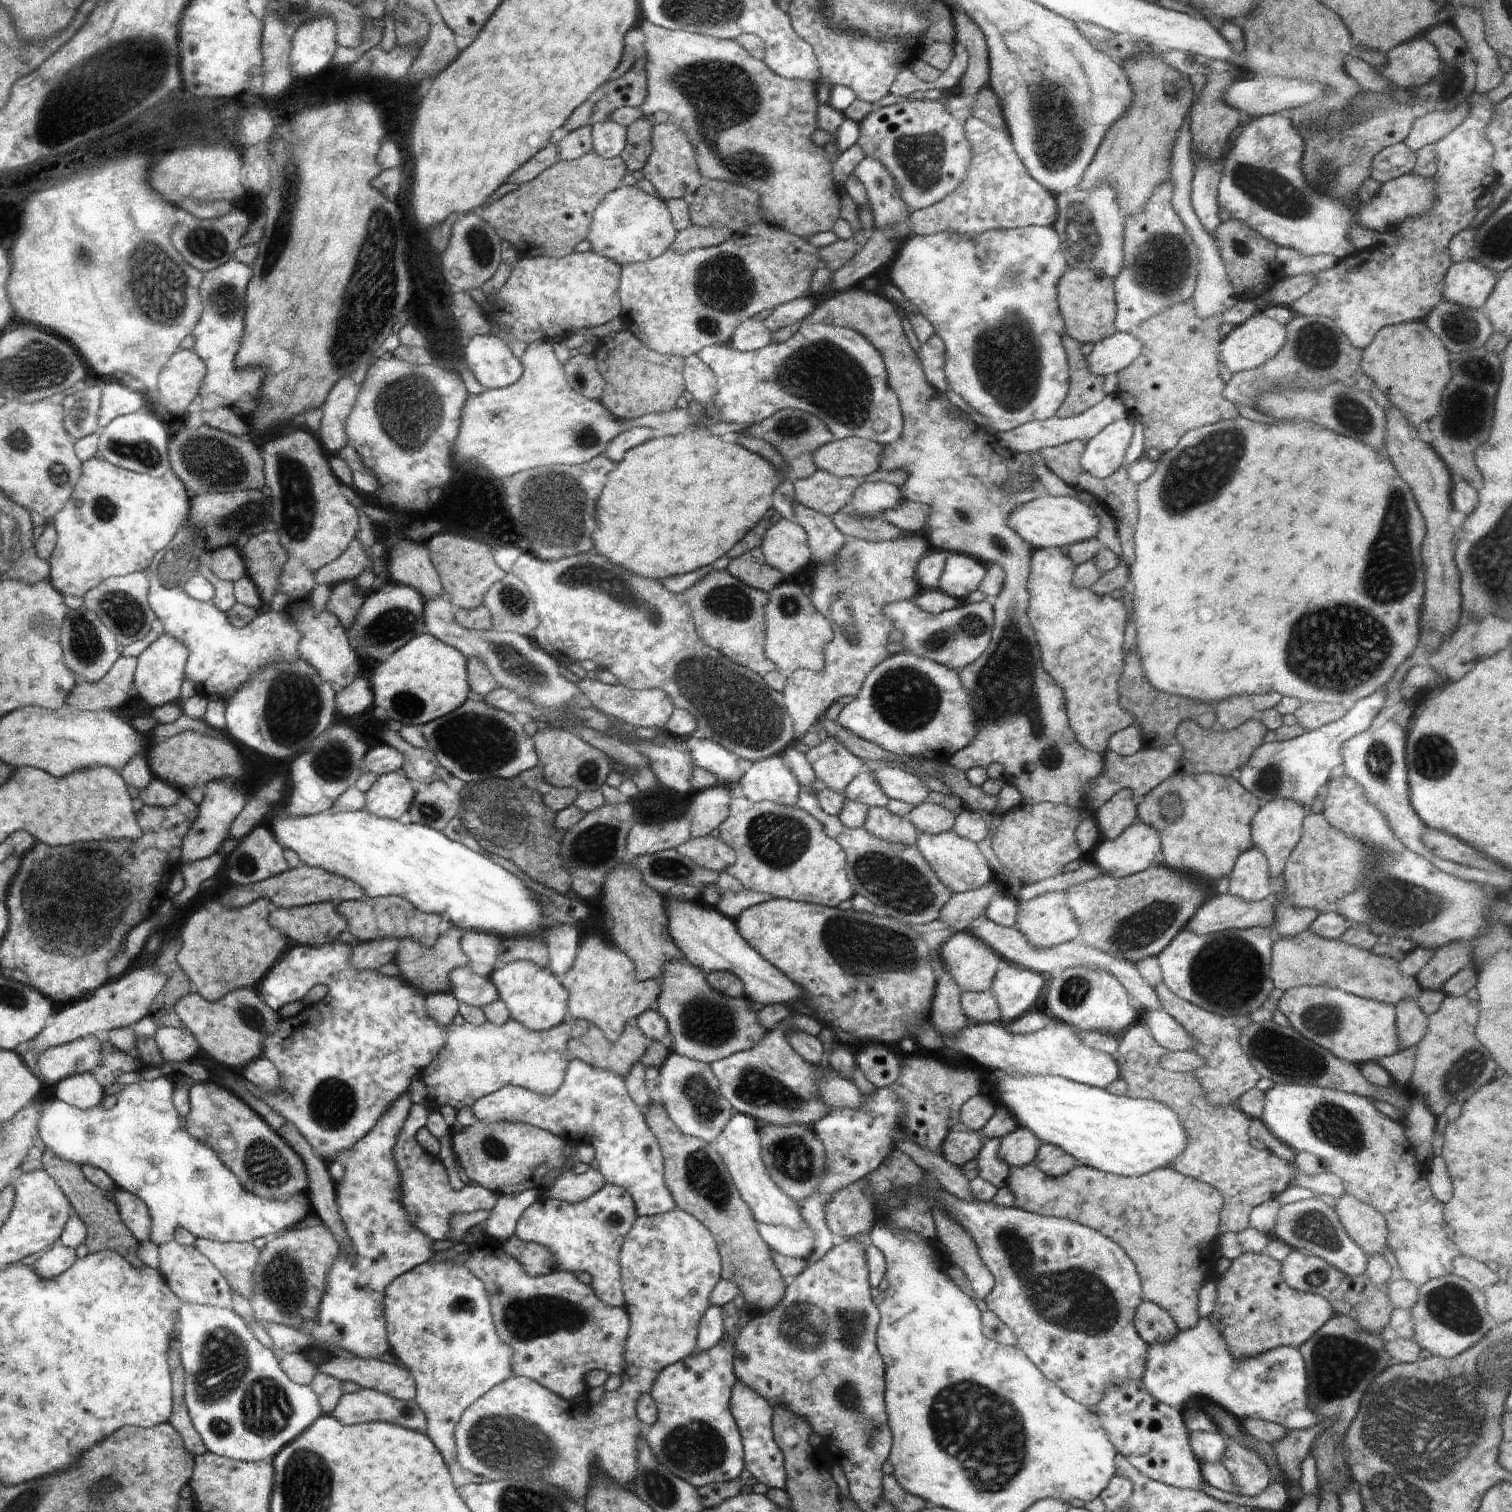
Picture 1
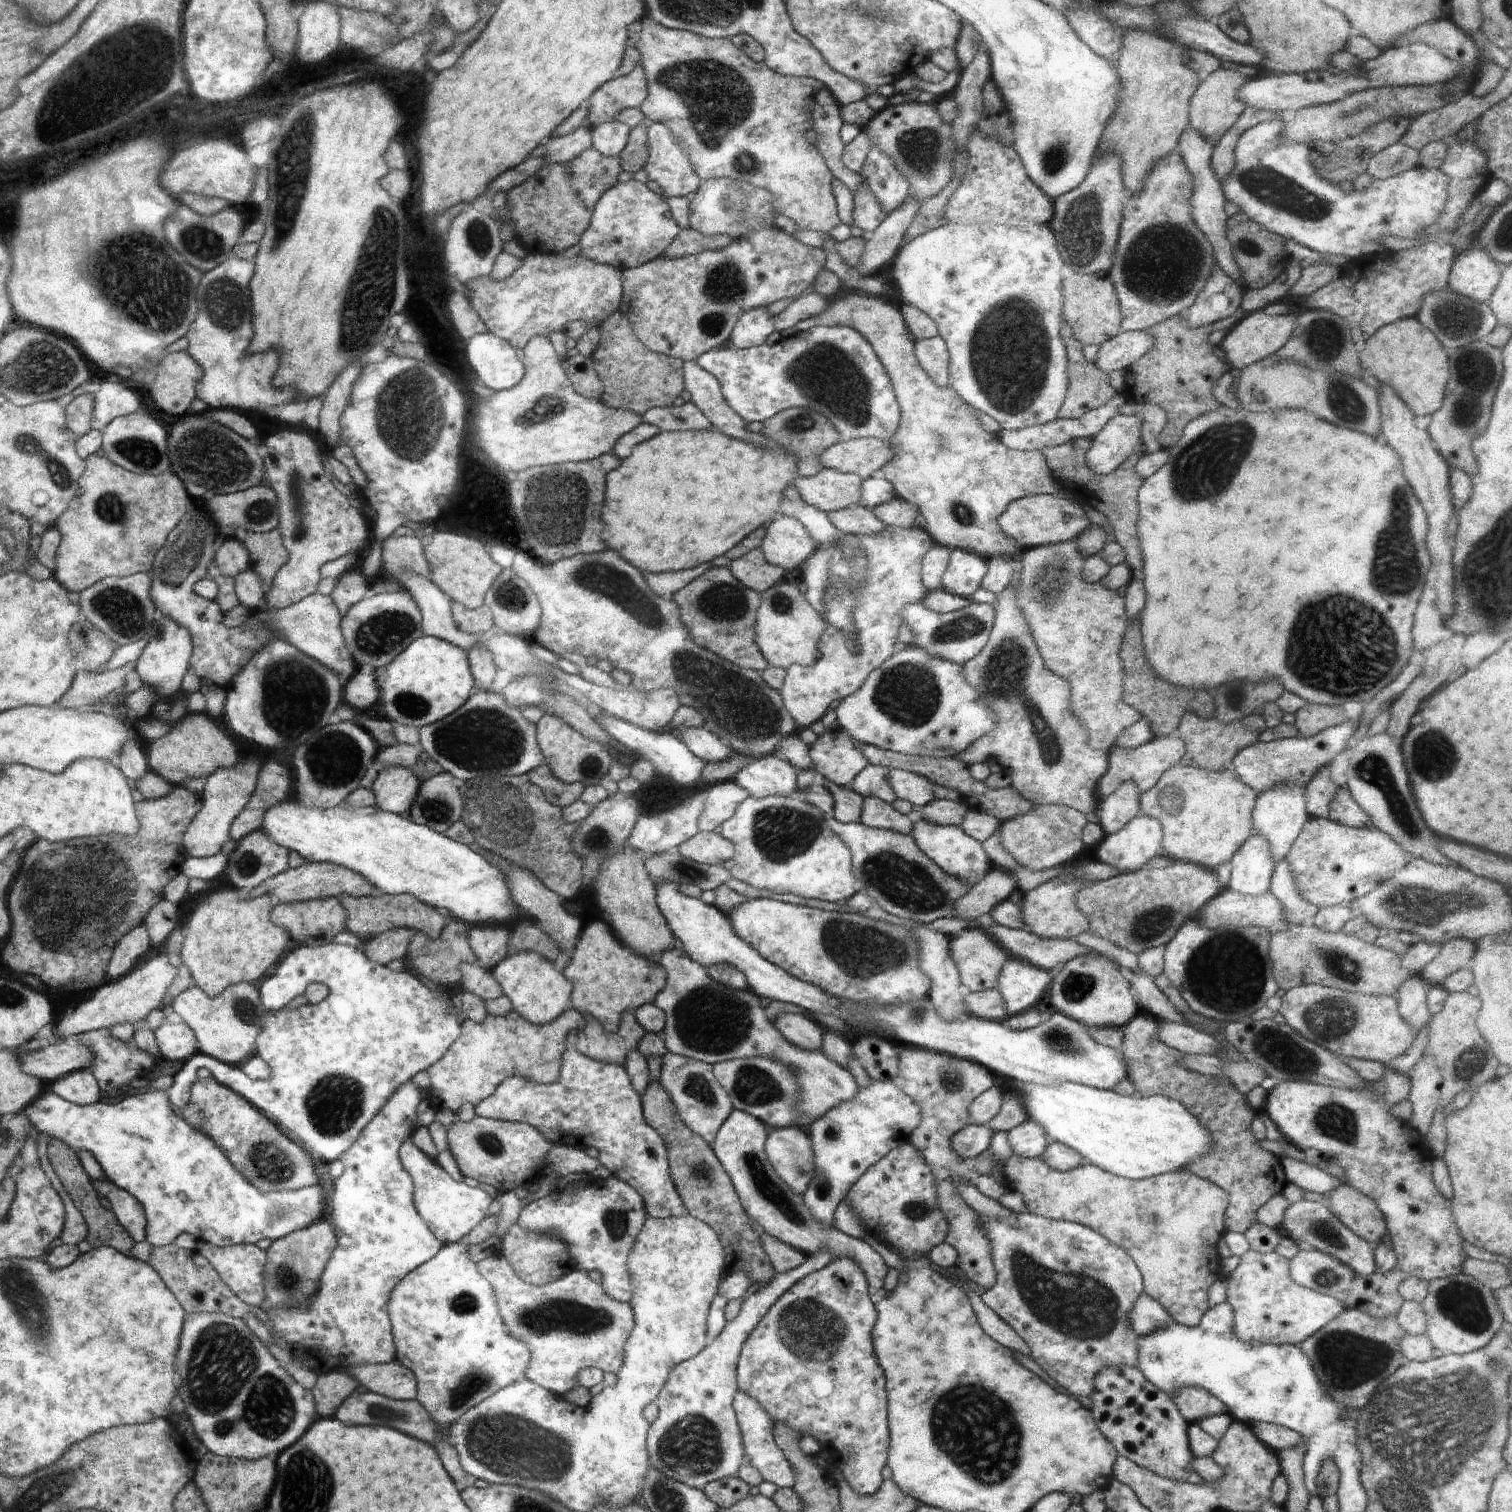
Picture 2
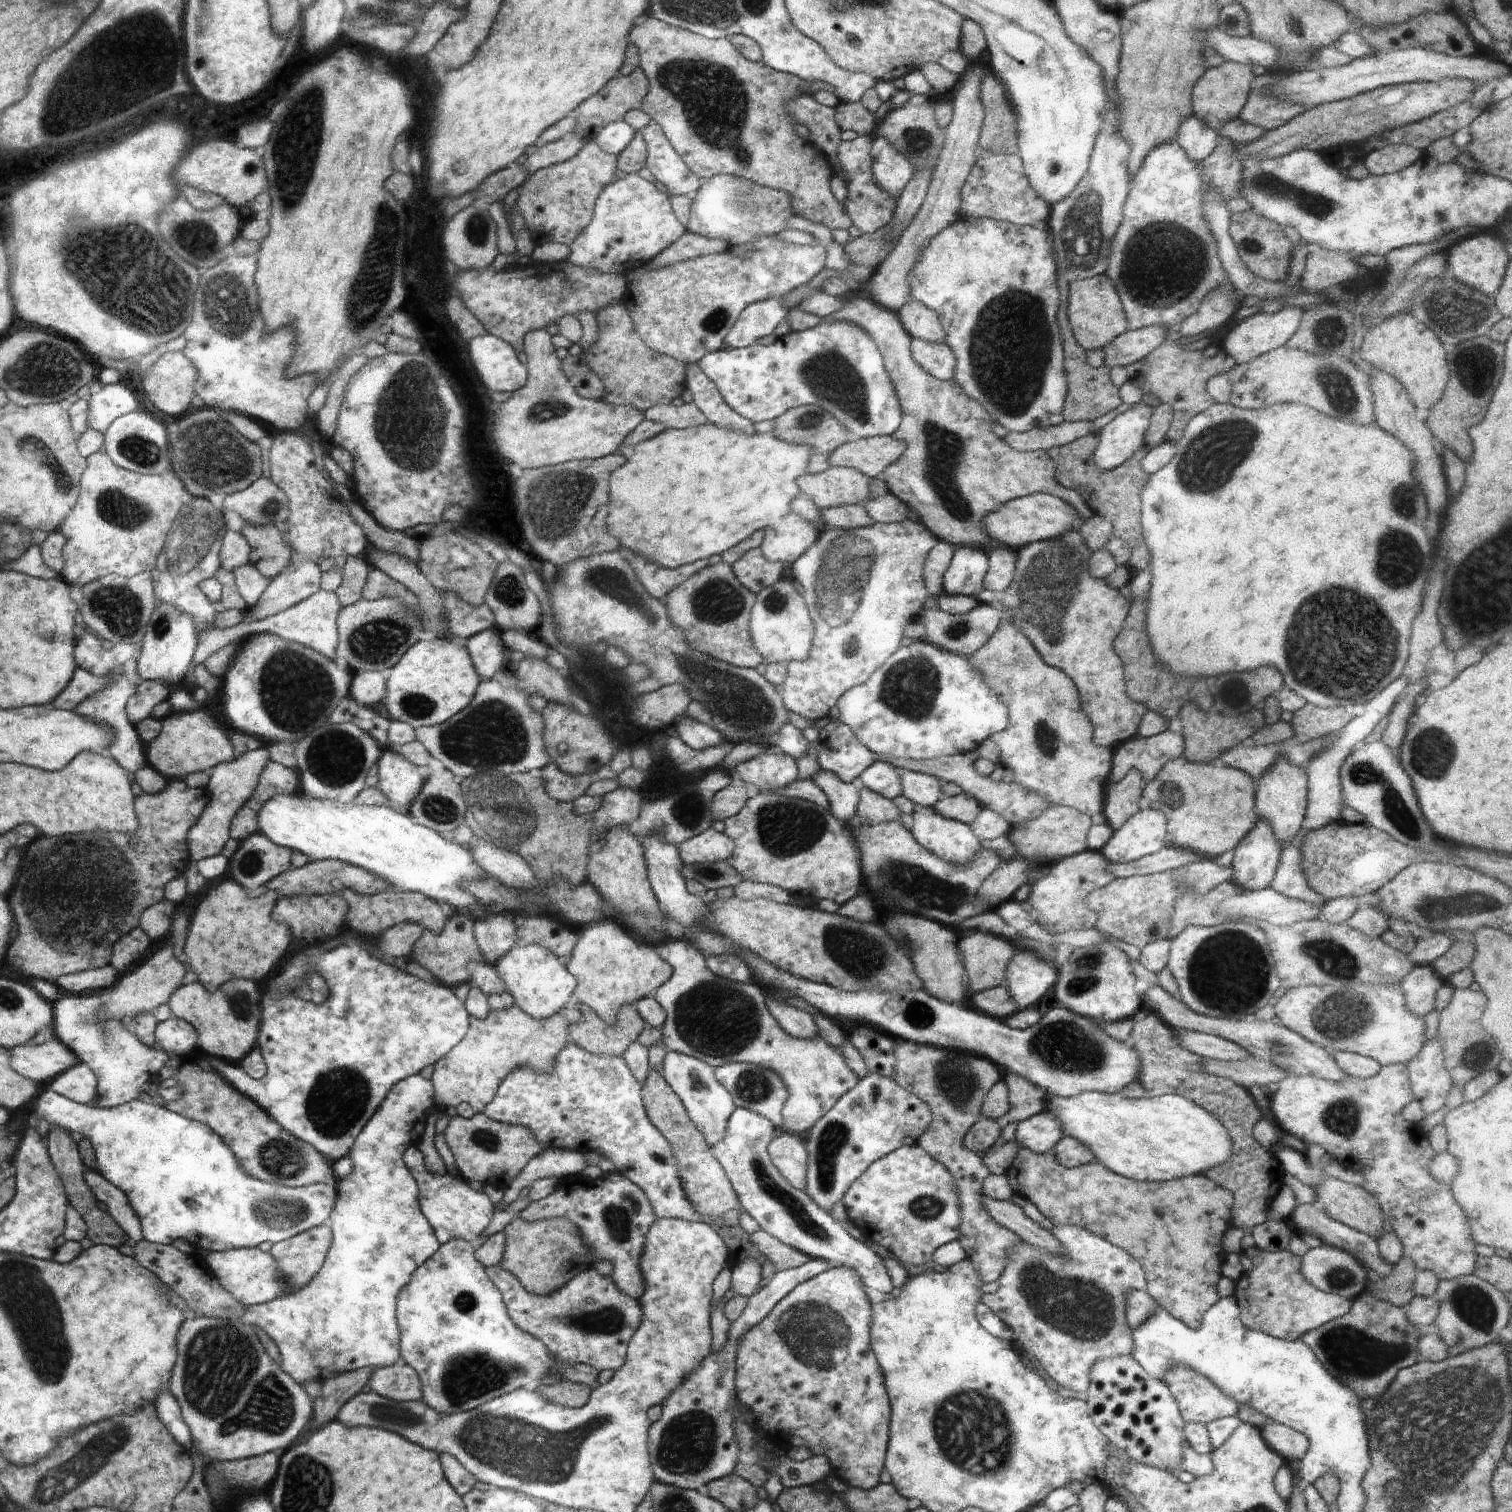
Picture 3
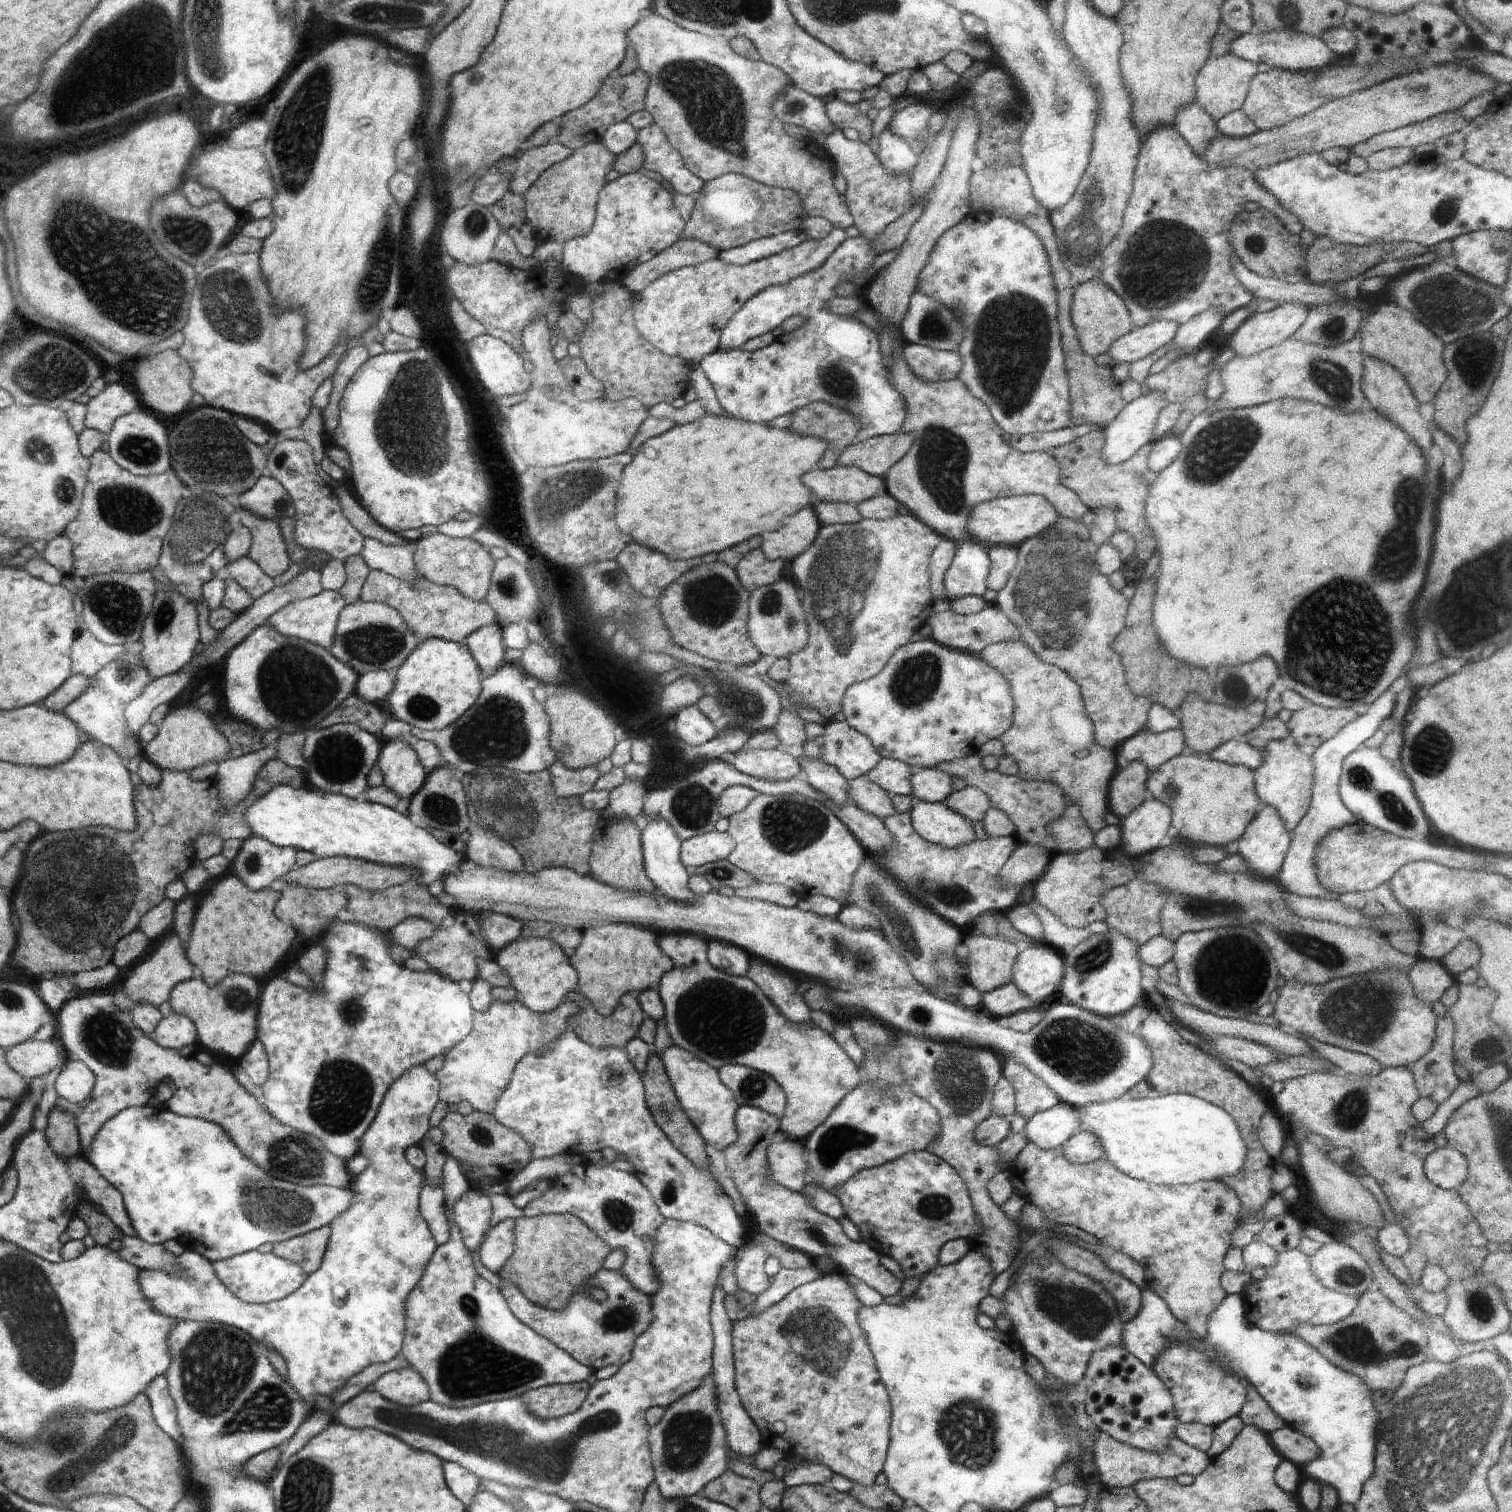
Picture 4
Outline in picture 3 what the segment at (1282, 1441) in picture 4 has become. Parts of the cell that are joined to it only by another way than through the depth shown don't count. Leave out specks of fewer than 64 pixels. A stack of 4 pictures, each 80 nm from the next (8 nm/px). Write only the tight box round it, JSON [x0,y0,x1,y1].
[1261,1423,1308,1463]

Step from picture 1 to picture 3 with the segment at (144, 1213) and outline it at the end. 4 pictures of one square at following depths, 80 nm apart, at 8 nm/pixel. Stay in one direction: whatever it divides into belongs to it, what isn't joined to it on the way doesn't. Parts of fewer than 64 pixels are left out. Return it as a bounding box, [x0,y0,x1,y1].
[84,1168,143,1242]

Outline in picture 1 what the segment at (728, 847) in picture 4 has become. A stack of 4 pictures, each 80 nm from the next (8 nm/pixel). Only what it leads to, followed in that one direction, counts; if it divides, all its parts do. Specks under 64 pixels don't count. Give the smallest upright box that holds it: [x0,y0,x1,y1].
[677,834,736,872]

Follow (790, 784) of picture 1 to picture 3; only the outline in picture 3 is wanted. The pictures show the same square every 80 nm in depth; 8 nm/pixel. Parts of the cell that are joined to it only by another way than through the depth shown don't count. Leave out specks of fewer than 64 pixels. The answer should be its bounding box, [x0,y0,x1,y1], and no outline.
[733,749,798,792]

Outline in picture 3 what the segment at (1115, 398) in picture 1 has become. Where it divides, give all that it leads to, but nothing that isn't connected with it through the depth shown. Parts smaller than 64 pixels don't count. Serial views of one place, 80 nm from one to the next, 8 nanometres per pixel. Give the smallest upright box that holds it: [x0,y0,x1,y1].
[1004,419,1096,452]

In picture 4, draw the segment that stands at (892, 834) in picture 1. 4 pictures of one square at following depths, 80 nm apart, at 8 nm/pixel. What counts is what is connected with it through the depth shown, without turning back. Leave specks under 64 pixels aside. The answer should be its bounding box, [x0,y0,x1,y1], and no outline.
[847,774,896,820]

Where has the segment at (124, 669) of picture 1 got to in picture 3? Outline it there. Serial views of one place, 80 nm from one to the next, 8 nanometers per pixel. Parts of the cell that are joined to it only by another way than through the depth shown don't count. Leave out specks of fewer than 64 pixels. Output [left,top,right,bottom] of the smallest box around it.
[52,667,110,711]

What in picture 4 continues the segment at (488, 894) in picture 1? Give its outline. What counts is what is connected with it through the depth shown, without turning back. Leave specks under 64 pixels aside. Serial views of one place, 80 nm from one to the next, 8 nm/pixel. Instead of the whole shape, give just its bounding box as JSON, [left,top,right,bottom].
[244,784,462,885]

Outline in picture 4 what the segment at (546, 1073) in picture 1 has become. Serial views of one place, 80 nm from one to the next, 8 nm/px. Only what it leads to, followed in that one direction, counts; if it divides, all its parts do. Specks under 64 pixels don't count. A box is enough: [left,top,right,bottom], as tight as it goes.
[435,1000,578,1114]

